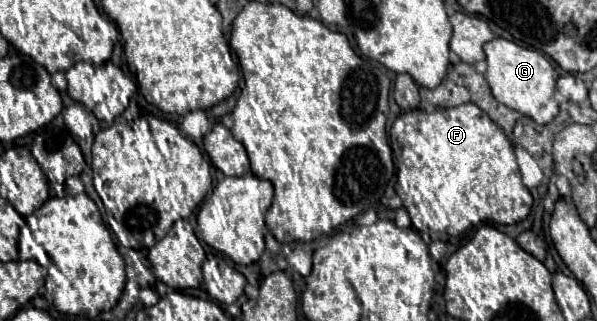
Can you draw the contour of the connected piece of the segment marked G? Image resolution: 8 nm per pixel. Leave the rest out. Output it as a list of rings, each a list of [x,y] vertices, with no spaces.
[[[495,37],[493,41],[485,43],[483,49],[487,55],[485,79],[491,87],[493,97],[499,103],[507,105],[509,109],[531,117],[539,125],[551,123],[555,119],[555,115],[559,113],[559,105],[553,97],[557,73],[551,67],[549,59],[535,49],[525,49],[521,45],[515,45],[513,41],[501,39],[501,37]]]

